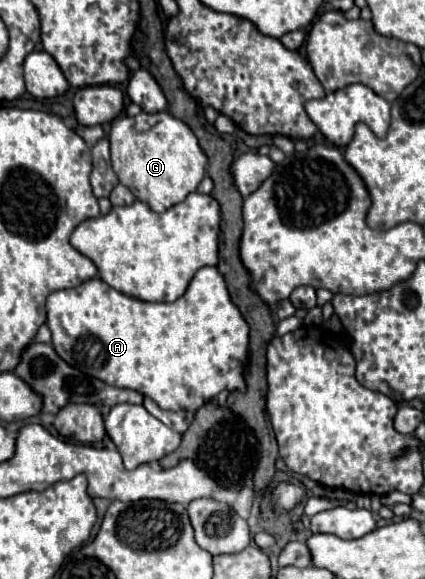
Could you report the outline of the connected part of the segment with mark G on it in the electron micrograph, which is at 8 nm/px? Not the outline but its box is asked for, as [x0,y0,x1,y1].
[109,112,207,212]

